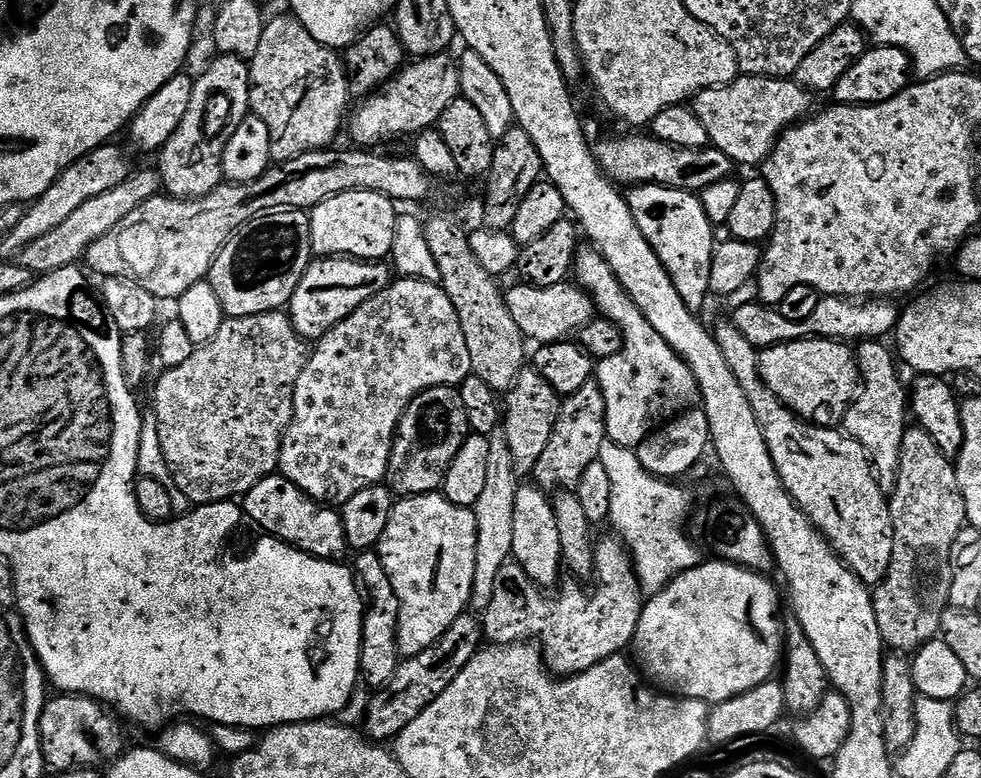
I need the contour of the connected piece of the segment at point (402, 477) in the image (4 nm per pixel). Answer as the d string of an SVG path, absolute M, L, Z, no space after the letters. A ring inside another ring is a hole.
M455 387L428 388L410 402L396 427L392 453L388 463L387 487L397 497L424 496L444 483L448 463L458 454L470 435L466 410Z

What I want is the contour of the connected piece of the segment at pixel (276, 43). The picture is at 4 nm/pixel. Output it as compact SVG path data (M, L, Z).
M291 14L276 16L265 23L262 30L262 38L258 45L257 53L250 59L252 89L250 90L251 111L266 122L273 137L278 138L288 132L290 118L298 114L302 108L302 102L306 100L306 90L310 90L308 78L322 76L326 70L334 70L330 74L336 74L336 64L328 60L341 60L339 51L322 46L302 26L302 22Z

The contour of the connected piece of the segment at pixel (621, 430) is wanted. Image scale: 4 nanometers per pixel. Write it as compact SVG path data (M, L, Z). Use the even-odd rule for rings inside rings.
M592 246L585 248L575 257L575 283L591 296L599 315L613 320L624 335L621 352L601 359L595 365L594 380L605 399L604 431L611 443L613 440L618 447L632 450L669 420L697 407L701 403L699 386L690 366L670 348L629 299L603 255Z

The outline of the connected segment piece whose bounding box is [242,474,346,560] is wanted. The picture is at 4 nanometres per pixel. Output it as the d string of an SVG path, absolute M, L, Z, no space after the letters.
M273 474L262 478L258 486L250 489L242 497L242 512L261 528L261 533L274 536L277 540L285 540L298 551L309 552L319 560L336 560L346 552L344 534L325 534L320 528L317 505L298 486L294 486L294 482L282 475Z

